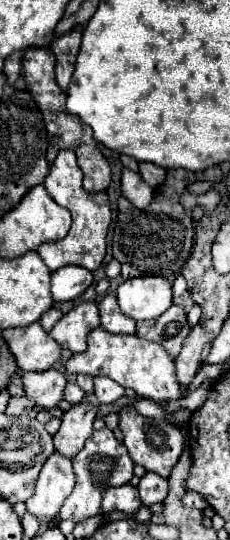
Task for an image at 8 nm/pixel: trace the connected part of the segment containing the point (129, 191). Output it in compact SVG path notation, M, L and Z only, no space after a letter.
M123 169L121 191L137 209L145 209L153 197L153 189L141 179L139 173L135 173L131 169Z

